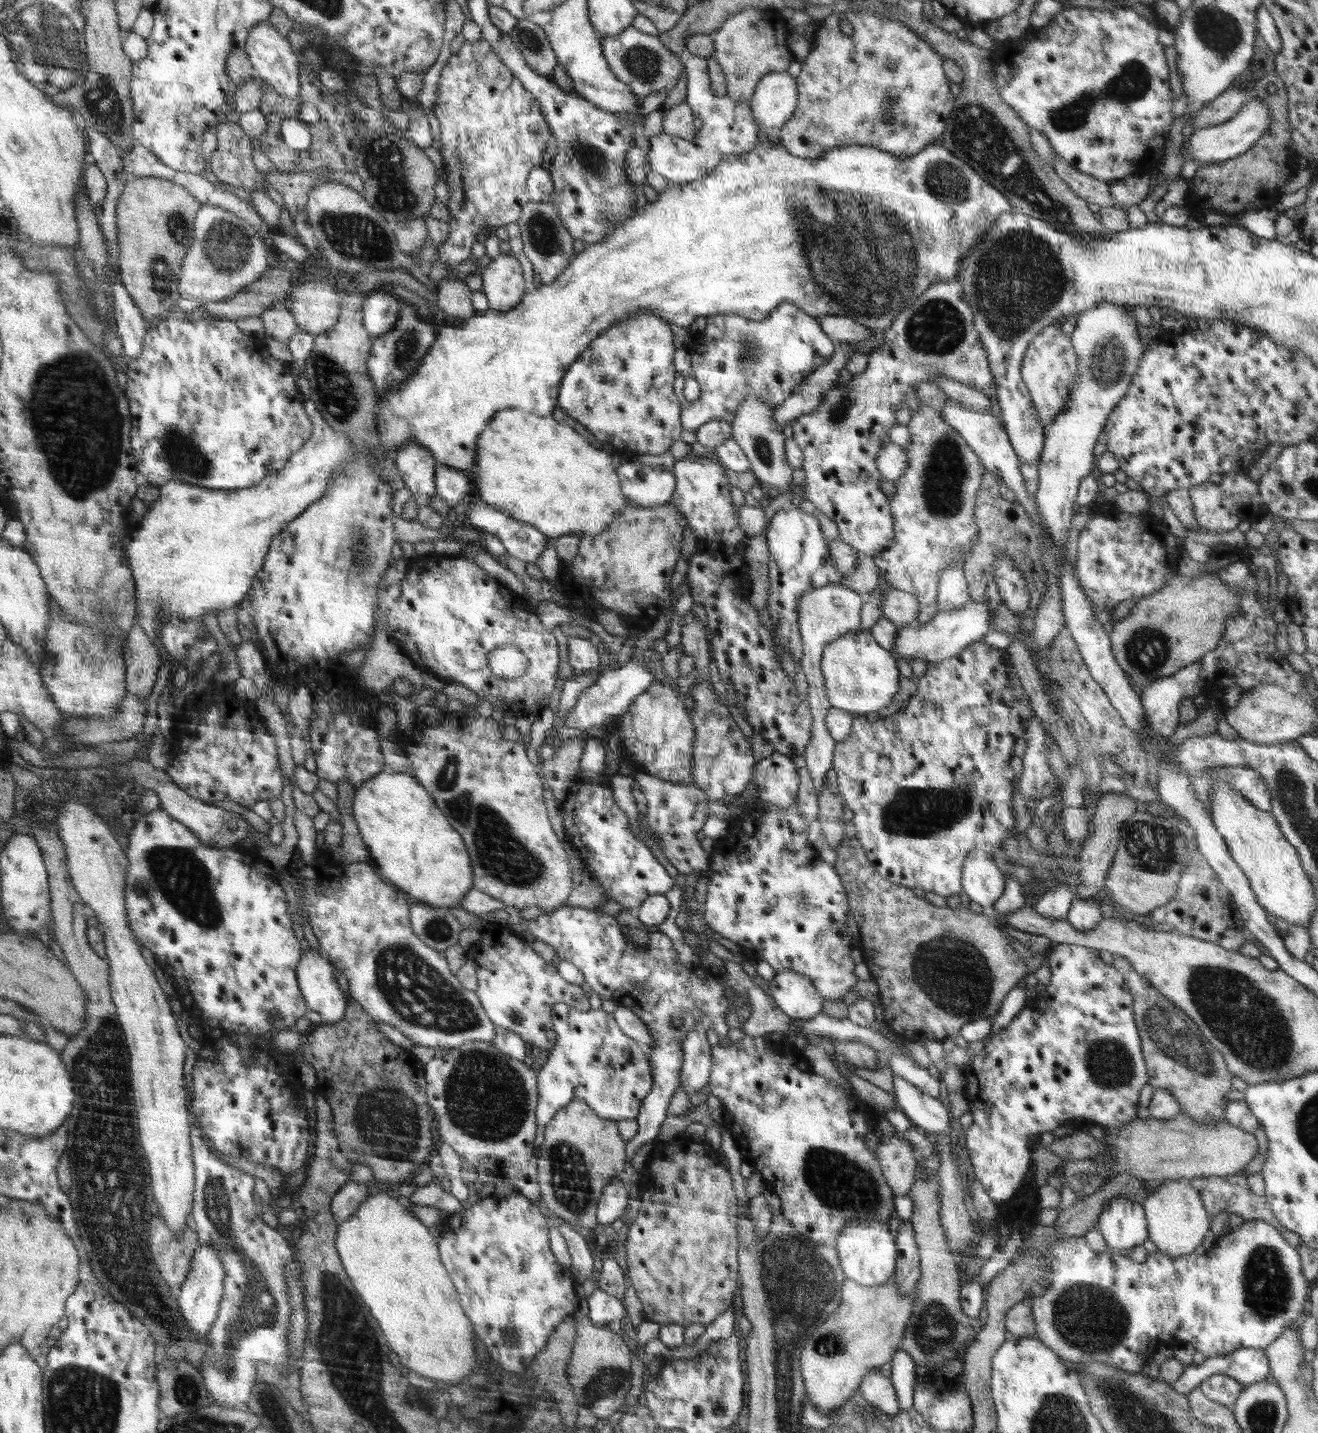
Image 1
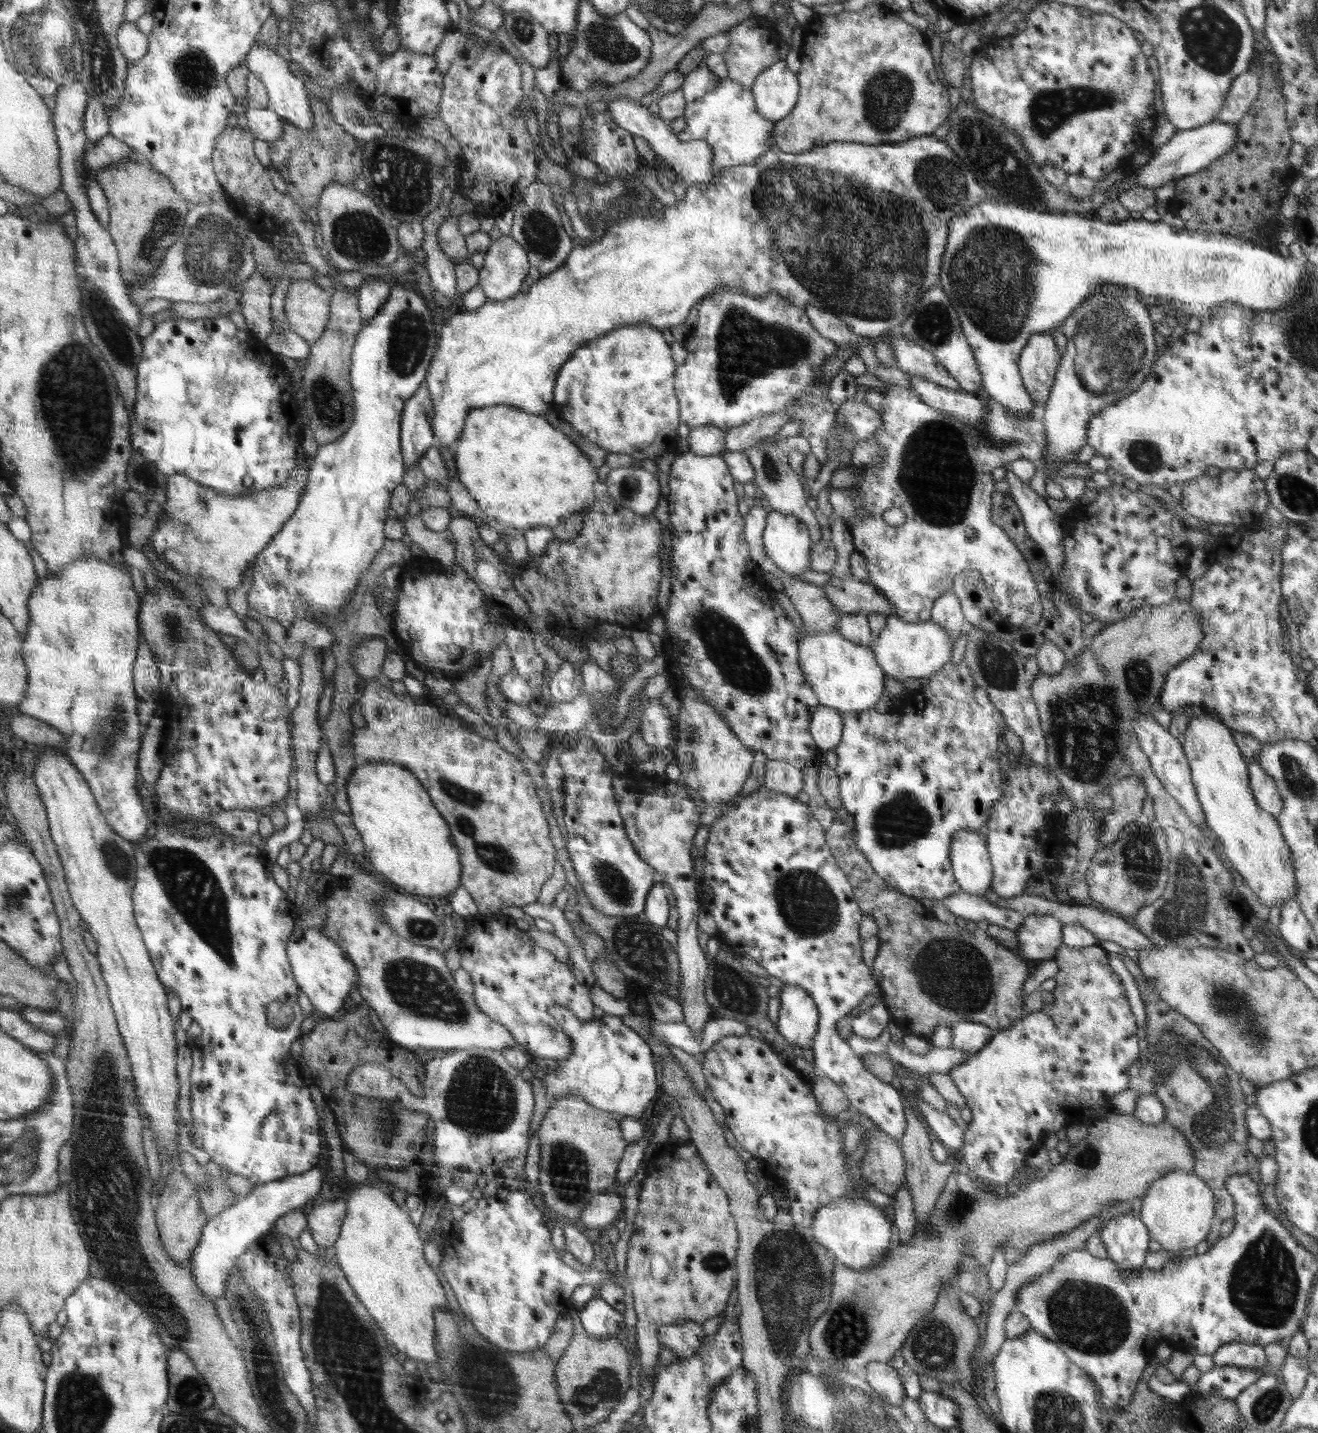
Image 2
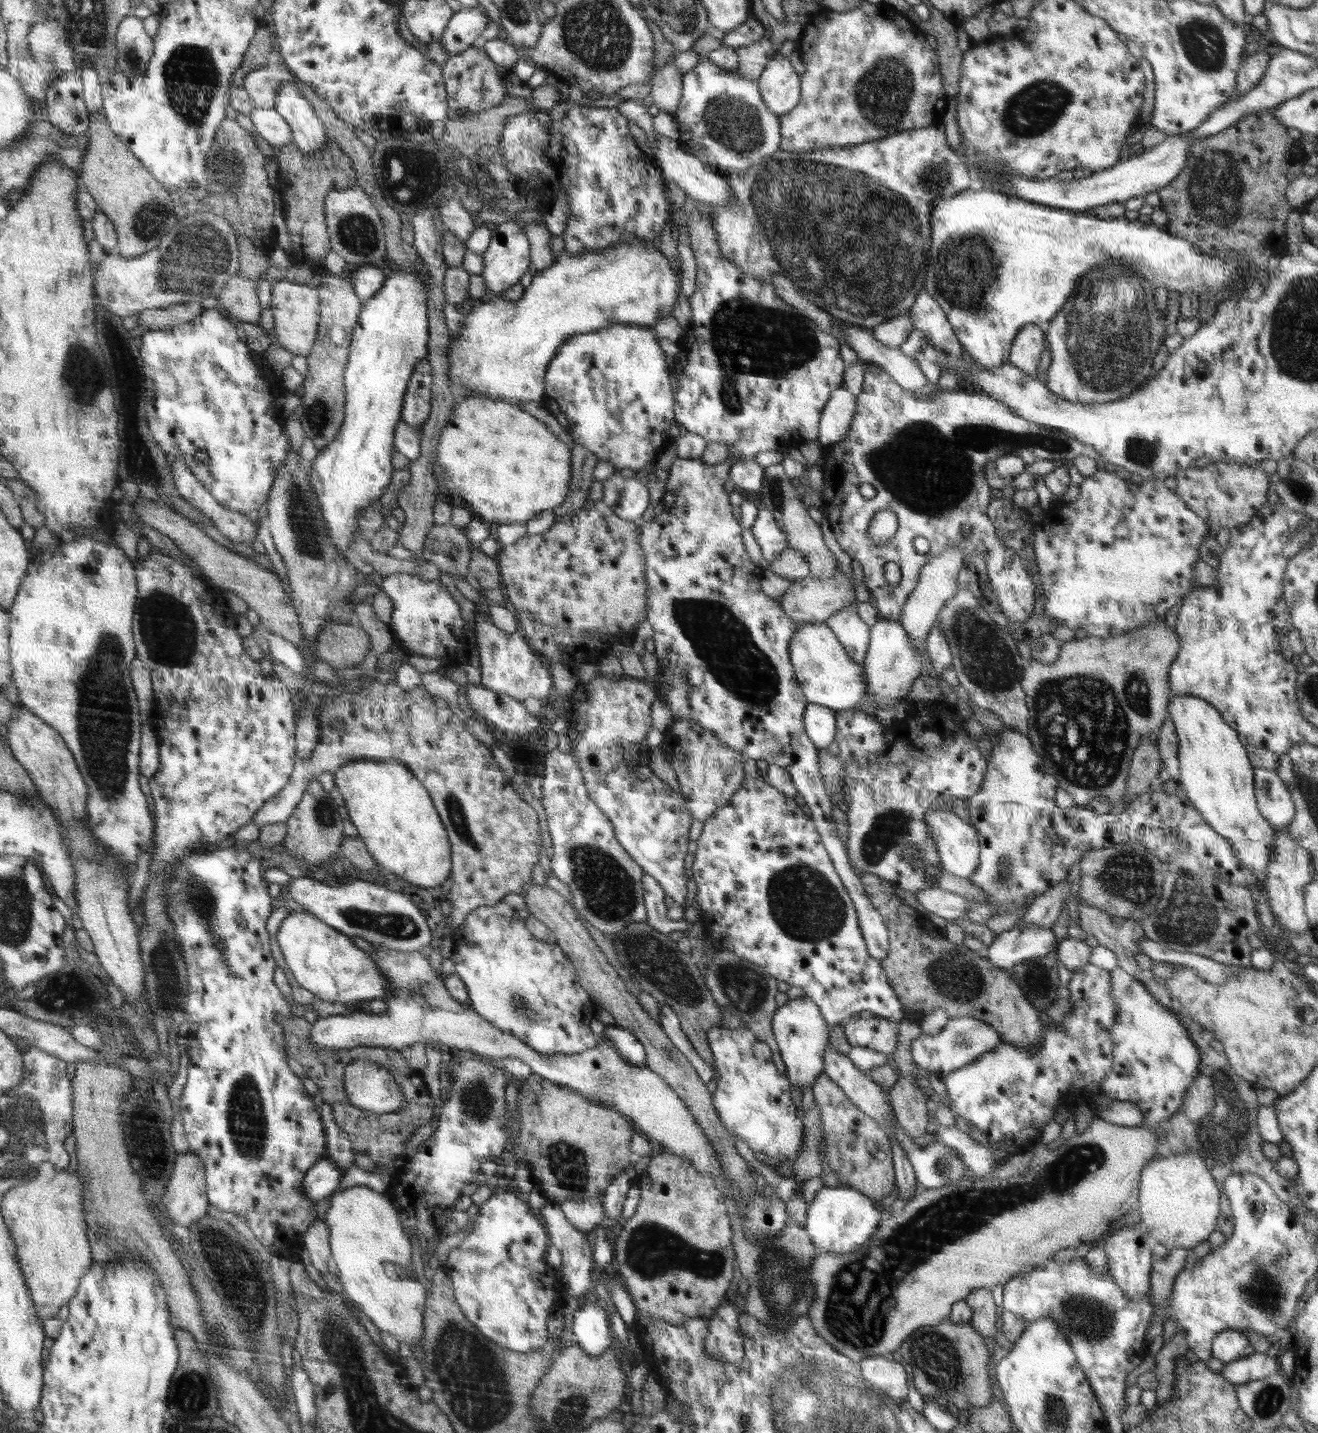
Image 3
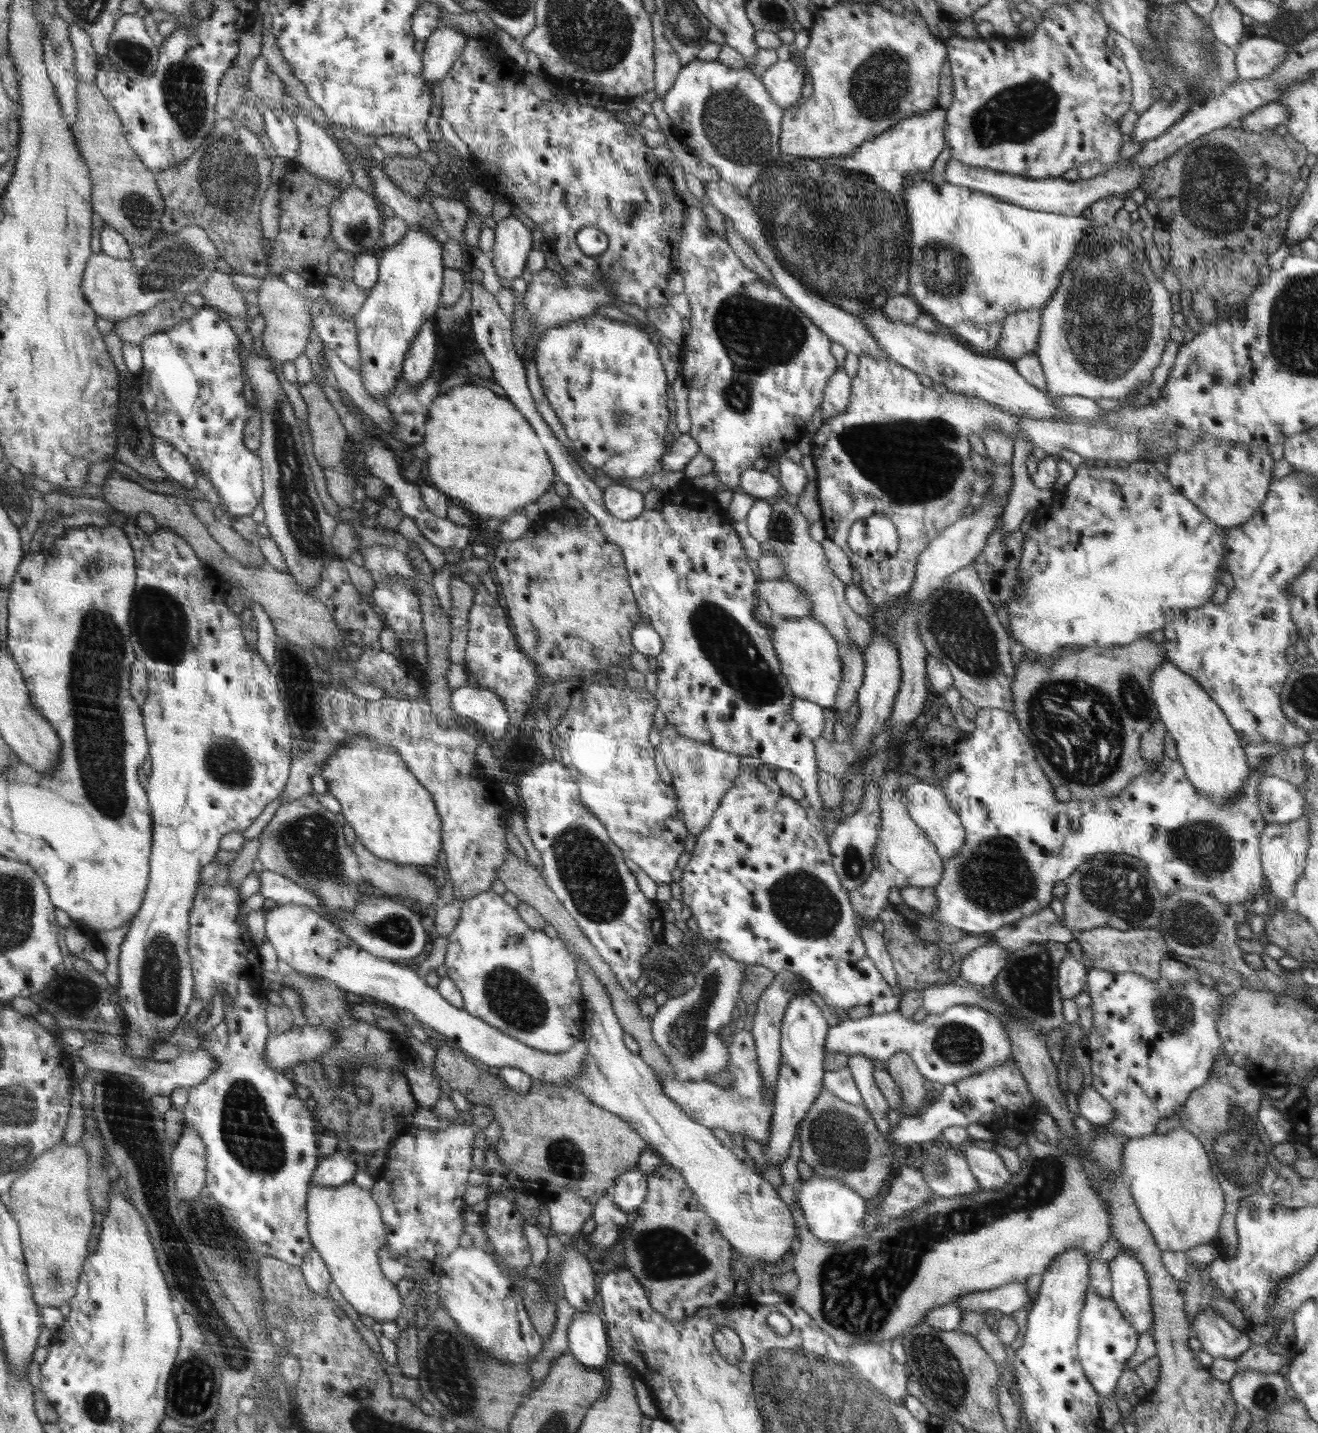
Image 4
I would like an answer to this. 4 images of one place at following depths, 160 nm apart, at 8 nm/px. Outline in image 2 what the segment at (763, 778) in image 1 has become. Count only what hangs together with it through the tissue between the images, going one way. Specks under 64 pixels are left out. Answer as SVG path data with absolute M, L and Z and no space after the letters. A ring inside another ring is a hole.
M769 760L766 763L765 786L772 792L796 797L802 790L802 772L791 763Z

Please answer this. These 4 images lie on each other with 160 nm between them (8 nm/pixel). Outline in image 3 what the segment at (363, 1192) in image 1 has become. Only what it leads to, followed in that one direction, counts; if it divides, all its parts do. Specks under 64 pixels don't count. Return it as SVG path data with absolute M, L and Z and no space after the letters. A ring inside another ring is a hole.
M317 1217L317 1220L305 1232L302 1239L302 1245L308 1250L310 1262L312 1262L309 1269L315 1274L326 1274L328 1272L328 1260L331 1258L330 1234L327 1222Z

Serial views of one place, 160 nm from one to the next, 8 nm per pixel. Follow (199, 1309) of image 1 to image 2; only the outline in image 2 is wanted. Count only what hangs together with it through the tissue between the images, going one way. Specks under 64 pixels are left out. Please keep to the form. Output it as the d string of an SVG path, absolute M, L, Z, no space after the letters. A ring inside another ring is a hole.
M315 1167L294 1177L256 1186L247 1196L238 1199L234 1205L218 1213L206 1226L203 1226L202 1237L191 1258L192 1276L205 1297L211 1301L223 1297L224 1284L226 1278L230 1276L229 1272L234 1262L254 1241L266 1235L278 1218L312 1201L322 1188L323 1176L322 1169Z

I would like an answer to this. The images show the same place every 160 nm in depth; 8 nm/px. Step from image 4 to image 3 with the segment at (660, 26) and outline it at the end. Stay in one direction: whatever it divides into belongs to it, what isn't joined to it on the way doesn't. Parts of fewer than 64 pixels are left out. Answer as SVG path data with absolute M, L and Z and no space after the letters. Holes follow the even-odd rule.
M674 60L664 64L664 68L656 72L650 95L660 112L673 115L679 110L683 97L683 76L676 70Z

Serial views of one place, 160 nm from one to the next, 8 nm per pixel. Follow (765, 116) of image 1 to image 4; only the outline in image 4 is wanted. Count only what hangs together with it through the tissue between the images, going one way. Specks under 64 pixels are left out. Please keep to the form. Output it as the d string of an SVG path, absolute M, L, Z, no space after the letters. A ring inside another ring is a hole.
M792 58L772 64L760 78L776 106L786 110L801 100L804 72Z

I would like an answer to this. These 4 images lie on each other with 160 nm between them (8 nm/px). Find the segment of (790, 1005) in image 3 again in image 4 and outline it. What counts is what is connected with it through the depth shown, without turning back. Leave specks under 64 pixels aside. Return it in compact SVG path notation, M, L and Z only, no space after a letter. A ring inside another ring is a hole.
M795 997L790 1000L782 1018L780 1036L781 1060L775 1086L774 1117L771 1118L772 1136L768 1138L768 1146L763 1149L767 1164L773 1167L778 1167L789 1157L796 1128L807 1116L816 1096L819 1096L824 1058L827 1056L828 1022L822 1010L809 997Z

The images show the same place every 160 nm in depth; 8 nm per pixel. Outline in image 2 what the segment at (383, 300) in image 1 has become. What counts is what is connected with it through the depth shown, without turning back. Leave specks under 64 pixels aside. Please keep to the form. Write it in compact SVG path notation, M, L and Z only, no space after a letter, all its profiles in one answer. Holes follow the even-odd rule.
M369 277L359 288L358 294L359 310L362 312L363 322L366 324L386 305L391 289L387 279Z

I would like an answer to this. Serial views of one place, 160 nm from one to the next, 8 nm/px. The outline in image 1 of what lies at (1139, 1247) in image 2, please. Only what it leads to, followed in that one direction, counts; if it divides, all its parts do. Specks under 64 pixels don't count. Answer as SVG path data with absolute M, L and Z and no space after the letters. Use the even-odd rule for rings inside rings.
M1121 1196L1113 1198L1103 1208L1097 1227L1107 1248L1127 1257L1135 1246L1141 1248L1148 1239L1147 1220L1142 1203Z

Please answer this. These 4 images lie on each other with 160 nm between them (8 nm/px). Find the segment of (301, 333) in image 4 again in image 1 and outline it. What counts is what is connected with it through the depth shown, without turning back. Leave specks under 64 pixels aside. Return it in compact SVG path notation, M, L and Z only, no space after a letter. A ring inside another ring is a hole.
M311 279L292 286L285 301L299 329L317 337L339 321L340 298L330 284Z

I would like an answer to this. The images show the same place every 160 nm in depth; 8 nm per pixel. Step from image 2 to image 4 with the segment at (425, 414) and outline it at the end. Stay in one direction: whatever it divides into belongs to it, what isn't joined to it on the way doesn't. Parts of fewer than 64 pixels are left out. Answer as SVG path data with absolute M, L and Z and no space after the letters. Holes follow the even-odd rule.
M428 320L419 333L415 334L415 340L411 342L411 348L407 350L402 374L413 391L419 389L421 382L429 377L432 365L435 363L437 345L435 327L436 323Z

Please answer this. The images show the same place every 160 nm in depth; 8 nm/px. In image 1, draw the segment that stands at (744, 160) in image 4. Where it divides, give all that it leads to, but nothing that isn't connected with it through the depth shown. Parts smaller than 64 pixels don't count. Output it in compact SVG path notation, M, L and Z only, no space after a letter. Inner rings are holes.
M695 55L684 58L687 79L686 104L691 107L695 117L702 120L702 128L690 140L676 135L660 134L652 137L650 151L646 159L651 170L660 174L670 184L683 184L696 181L712 173L724 158L740 156L751 152L760 137L760 126L754 122L749 104L736 103L728 95L716 95L711 87L709 59Z

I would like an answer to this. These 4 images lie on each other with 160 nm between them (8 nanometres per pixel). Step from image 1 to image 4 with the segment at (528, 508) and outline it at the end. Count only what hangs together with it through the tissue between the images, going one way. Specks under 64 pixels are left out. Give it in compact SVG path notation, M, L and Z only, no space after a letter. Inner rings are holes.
M464 384L451 387L445 393L440 393L435 399L429 403L426 418L426 436L423 437L424 448L428 453L427 465L428 474L433 482L434 487L439 491L442 491L447 496L452 498L458 498L464 503L464 508L471 510L472 513L477 513L480 516L489 518L495 517L501 520L512 516L518 508L522 508L524 504L530 504L534 502L536 498L540 498L546 490L548 490L550 484L554 484L554 464L551 462L550 456L547 452L544 452L544 448L540 446L539 435L535 433L534 427L527 421L527 418L523 413L515 406L511 400L506 396L496 395L490 389L480 388L479 385Z

